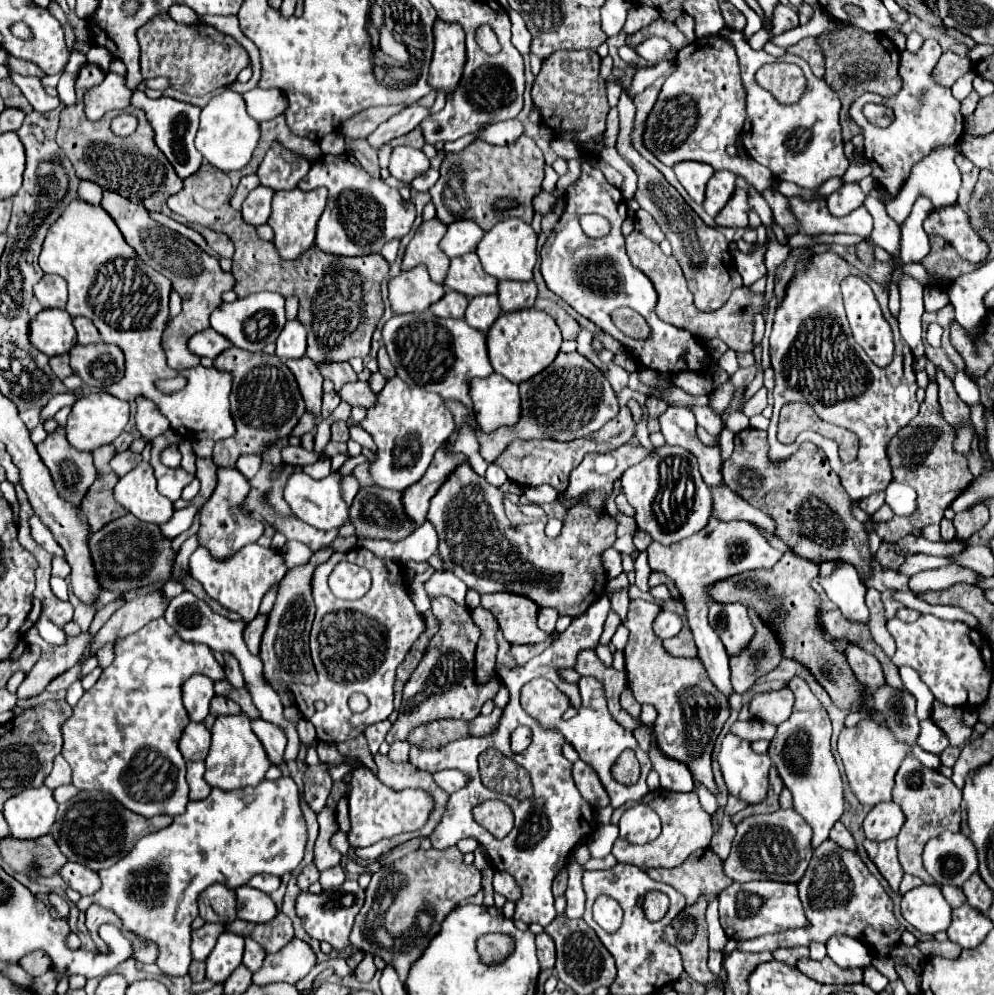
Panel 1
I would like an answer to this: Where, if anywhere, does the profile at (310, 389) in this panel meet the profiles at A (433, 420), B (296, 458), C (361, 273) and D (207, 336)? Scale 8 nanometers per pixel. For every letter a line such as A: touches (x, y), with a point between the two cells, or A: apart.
A: apart
B: apart
C: touches (311, 360)
D: apart

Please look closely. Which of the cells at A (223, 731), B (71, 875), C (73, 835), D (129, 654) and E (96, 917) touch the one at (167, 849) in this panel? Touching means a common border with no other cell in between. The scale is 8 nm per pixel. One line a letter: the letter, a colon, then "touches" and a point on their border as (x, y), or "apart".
A: touches (237, 788)
B: touches (98, 890)
C: touches (135, 843)
D: touches (182, 812)
E: touches (107, 908)

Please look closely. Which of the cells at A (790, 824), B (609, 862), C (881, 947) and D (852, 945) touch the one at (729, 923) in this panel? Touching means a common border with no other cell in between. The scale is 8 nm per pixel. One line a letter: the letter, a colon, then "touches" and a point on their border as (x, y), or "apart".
A: touches (767, 879)
B: apart
C: touches (789, 929)
D: apart

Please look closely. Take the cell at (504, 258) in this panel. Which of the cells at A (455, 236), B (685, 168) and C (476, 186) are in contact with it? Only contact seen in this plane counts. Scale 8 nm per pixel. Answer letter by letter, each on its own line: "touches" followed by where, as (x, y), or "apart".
A: touches (479, 242)
B: apart
C: touches (508, 218)

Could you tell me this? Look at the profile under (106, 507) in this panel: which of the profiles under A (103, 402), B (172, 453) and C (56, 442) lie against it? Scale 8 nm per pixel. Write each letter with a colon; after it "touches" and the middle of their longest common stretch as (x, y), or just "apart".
A: touches (101, 446)
B: apart
C: touches (94, 480)

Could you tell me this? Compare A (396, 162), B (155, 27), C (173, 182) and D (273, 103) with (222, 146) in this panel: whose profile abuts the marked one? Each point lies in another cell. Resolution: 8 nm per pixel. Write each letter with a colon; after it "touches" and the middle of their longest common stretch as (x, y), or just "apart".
A: apart
B: touches (219, 90)
C: apart
D: touches (247, 109)

